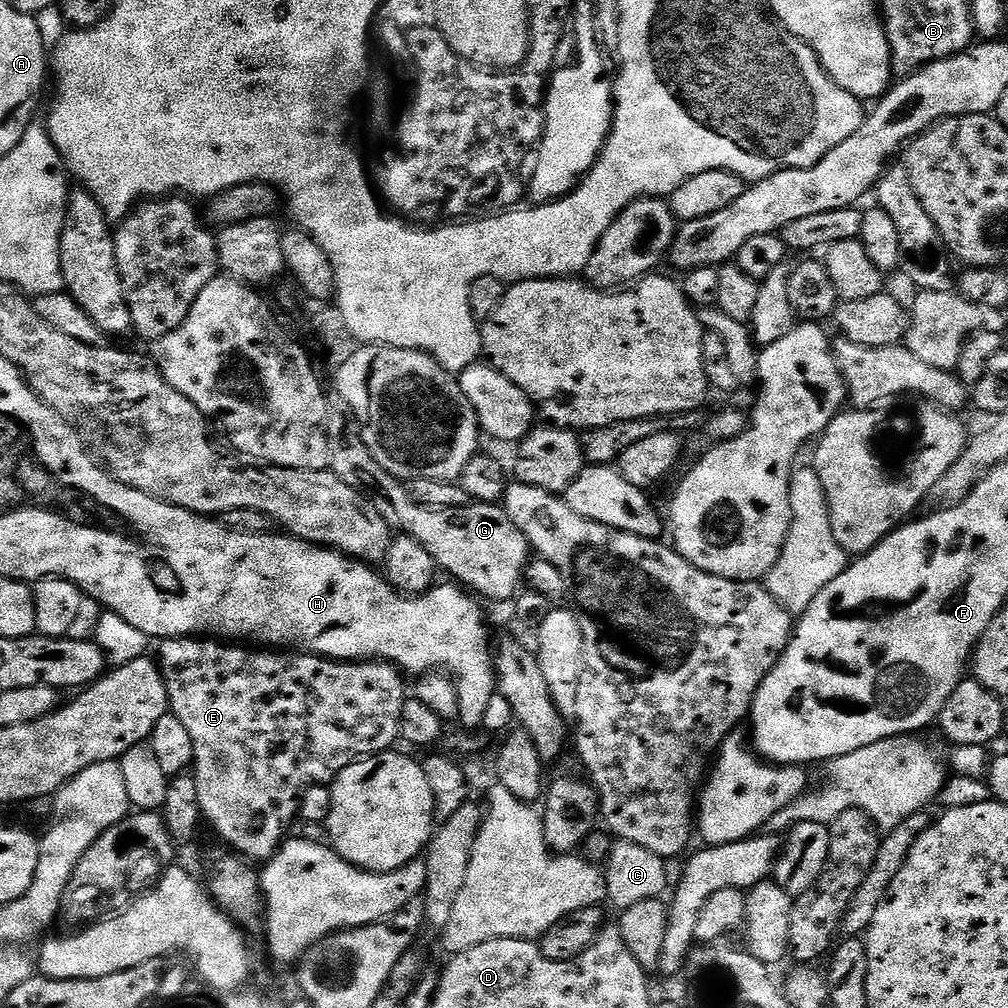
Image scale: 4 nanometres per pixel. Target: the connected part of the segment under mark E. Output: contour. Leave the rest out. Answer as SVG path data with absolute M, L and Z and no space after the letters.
M173 636L170 640L160 640L158 646L160 646L161 656L158 663L164 671L164 680L168 683L171 715L179 720L182 726L186 726L186 730L190 730L190 734L196 740L194 775L200 791L200 805L204 810L204 820L212 823L213 830L225 840L221 841L233 853L249 861L268 862L280 852L289 835L287 832L292 828L292 823L295 822L296 816L298 820L301 815L302 801L309 790L317 786L331 785L342 770L346 770L357 760L395 749L401 739L400 727L404 705L410 696L410 688L404 685L405 673L394 664L377 659L367 662L327 660L324 656L314 656L310 652L295 650L253 650L236 642L221 642L216 638L190 636Z

